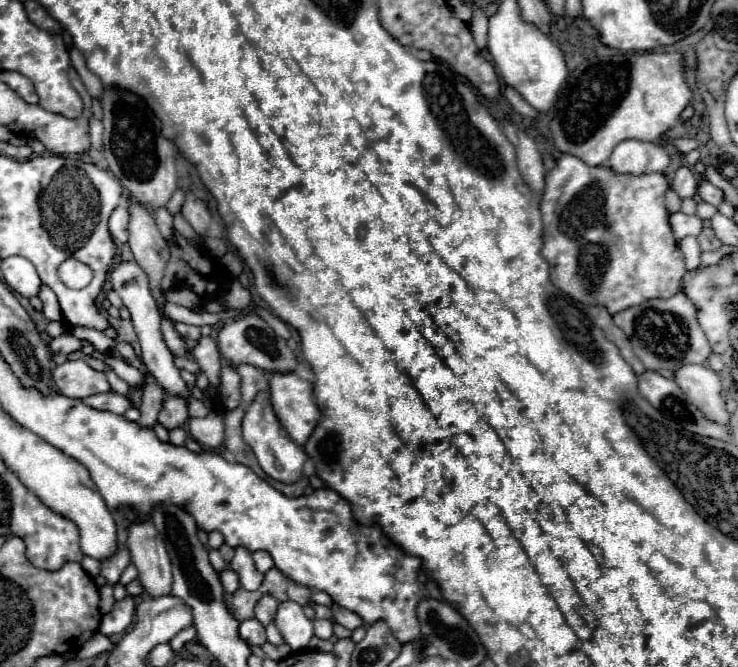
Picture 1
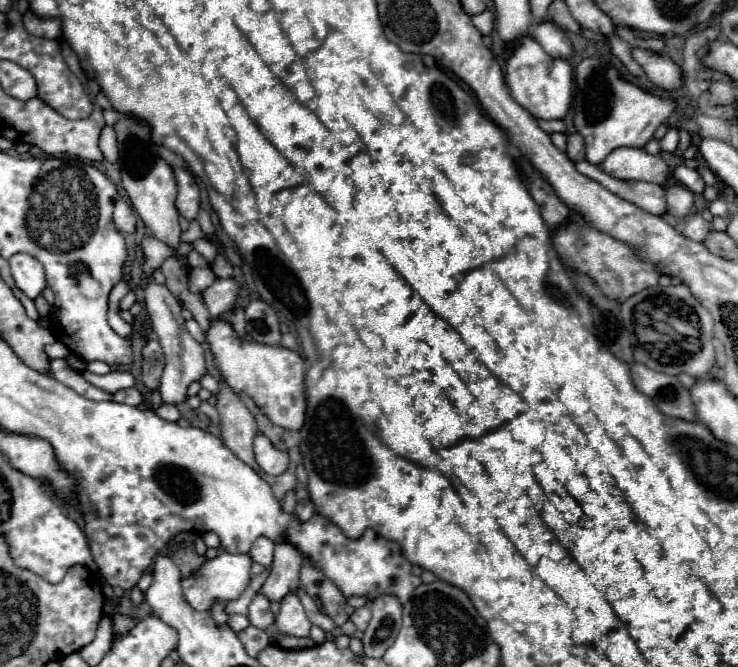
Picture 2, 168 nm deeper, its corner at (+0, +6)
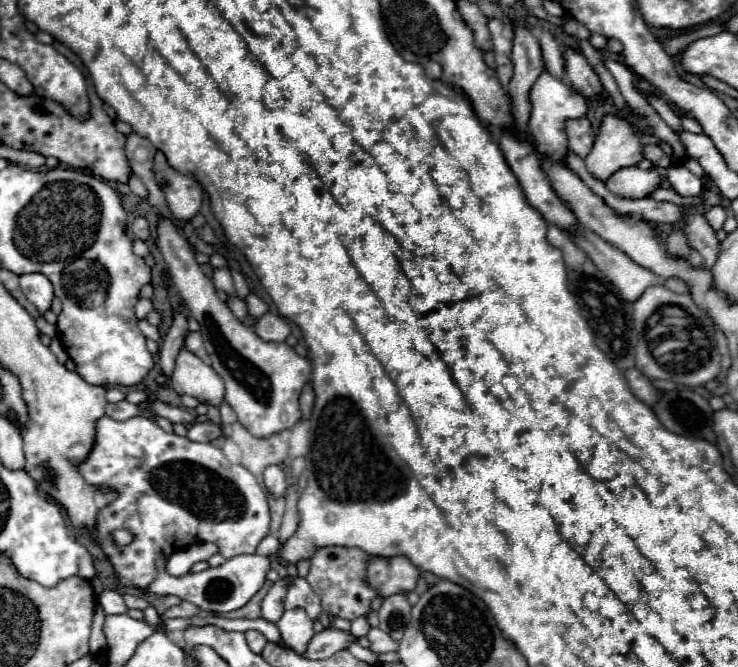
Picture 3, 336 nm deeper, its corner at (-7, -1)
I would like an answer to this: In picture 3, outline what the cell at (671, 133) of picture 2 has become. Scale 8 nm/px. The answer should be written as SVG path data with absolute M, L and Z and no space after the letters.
M648 95L648 103L658 111L658 115L660 115L674 131L680 131L680 129L682 129L680 117L670 109L670 105L668 105L664 99L660 99L660 97L656 97L656 95Z

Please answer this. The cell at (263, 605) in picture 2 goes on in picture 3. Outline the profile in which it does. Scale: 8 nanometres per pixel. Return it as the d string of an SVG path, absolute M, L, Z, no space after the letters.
M280 579L270 587L270 591L266 593L266 597L262 601L262 617L266 621L276 623L282 617L286 591L288 591L288 579Z

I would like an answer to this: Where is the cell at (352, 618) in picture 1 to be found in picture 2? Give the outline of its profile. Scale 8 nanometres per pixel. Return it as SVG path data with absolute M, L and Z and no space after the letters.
M363 606L363 608L357 608L351 616L349 616L349 620L357 626L357 630L365 630L367 628L367 622L371 620L371 612L369 612L369 606Z

